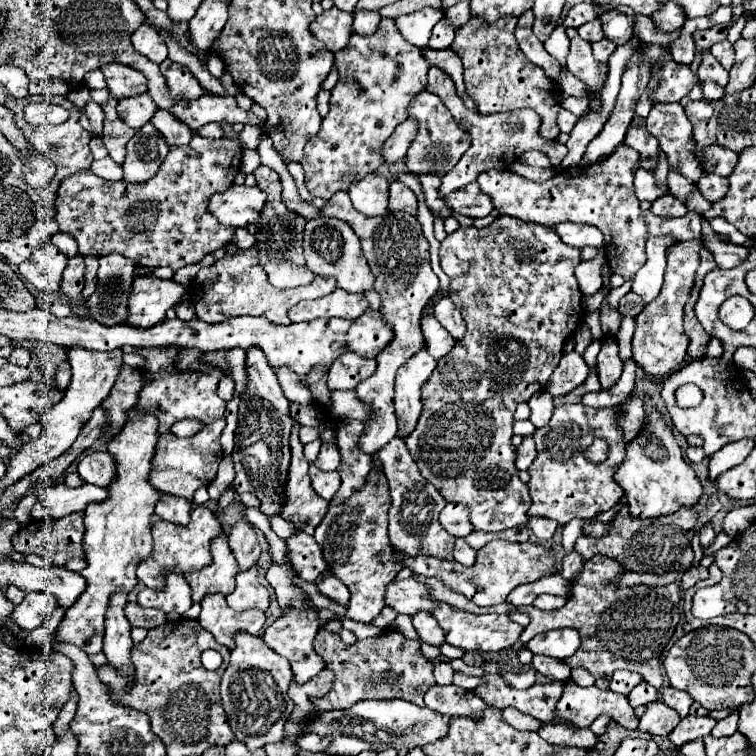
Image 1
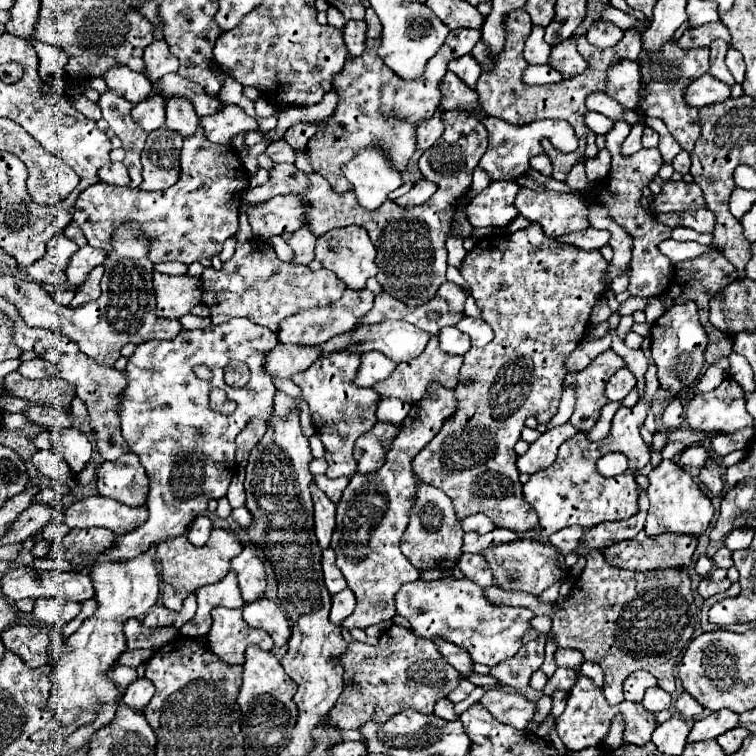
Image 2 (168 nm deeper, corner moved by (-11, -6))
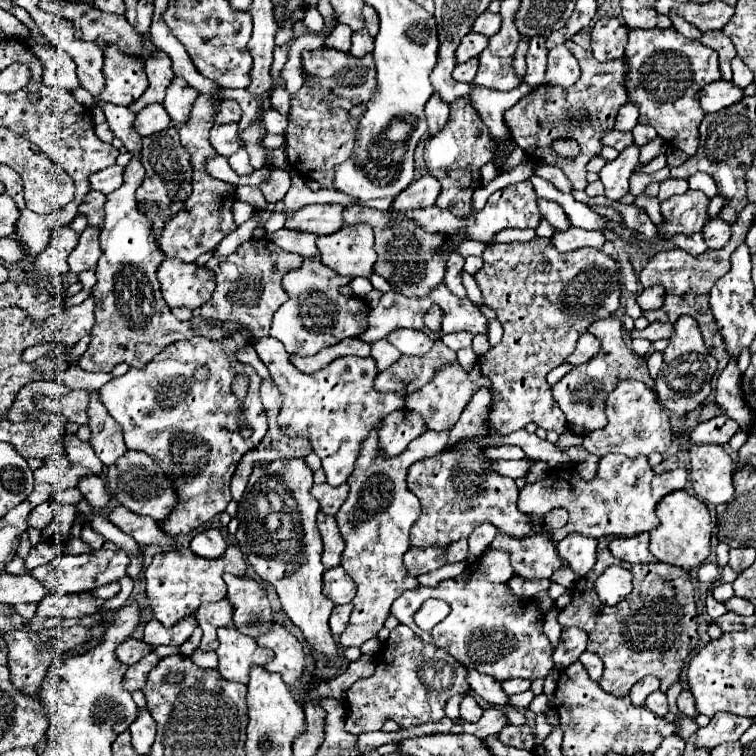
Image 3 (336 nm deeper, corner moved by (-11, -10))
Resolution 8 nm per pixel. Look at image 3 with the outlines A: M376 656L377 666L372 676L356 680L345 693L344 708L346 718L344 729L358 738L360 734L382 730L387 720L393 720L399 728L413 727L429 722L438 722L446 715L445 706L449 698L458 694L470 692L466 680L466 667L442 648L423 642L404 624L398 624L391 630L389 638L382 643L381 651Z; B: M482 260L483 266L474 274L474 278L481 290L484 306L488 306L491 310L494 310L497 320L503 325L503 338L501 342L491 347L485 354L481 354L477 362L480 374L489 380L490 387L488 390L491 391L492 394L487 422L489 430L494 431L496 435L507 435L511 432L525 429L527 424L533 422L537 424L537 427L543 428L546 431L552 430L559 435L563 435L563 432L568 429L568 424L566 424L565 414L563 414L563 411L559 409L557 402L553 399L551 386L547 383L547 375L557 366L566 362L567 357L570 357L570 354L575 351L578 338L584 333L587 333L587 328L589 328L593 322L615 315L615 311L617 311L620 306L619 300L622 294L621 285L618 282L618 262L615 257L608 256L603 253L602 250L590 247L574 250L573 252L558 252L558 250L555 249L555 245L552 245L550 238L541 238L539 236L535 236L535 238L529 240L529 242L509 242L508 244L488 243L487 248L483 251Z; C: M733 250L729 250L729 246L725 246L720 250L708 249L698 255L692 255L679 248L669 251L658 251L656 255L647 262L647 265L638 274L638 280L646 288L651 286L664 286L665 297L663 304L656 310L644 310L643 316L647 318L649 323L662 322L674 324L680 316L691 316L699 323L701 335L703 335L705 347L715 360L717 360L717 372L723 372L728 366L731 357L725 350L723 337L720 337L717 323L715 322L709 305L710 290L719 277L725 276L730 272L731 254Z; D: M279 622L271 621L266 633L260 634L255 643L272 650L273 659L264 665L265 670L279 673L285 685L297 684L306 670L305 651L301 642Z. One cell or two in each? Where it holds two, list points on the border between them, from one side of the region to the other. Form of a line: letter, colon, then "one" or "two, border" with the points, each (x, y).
A: one
B: one
C: one
D: one

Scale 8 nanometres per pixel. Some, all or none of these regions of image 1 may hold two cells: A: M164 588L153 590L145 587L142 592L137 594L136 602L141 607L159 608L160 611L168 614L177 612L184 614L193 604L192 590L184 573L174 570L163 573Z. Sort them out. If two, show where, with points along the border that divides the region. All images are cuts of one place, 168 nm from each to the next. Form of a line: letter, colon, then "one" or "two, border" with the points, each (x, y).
A: one

